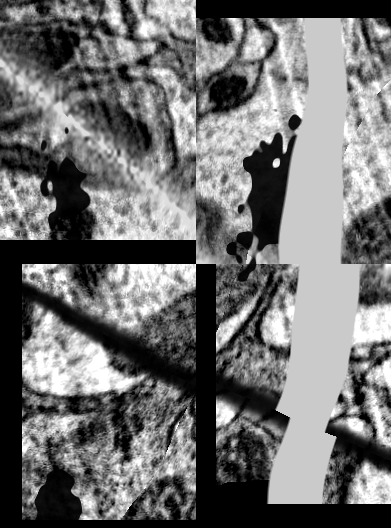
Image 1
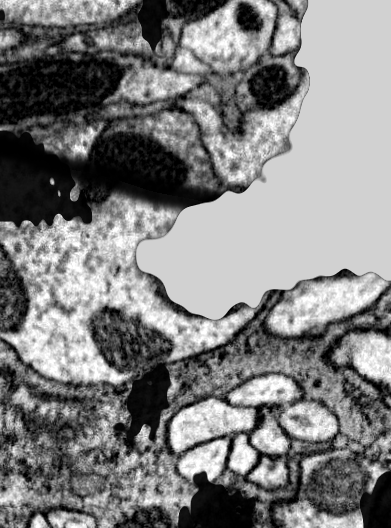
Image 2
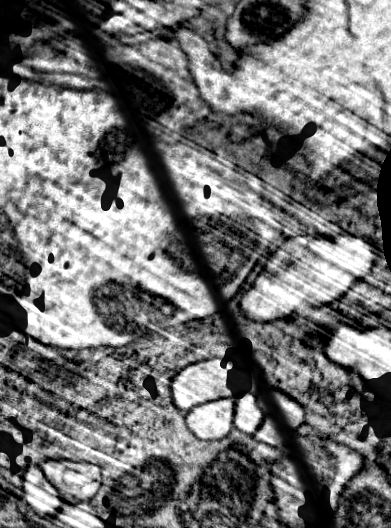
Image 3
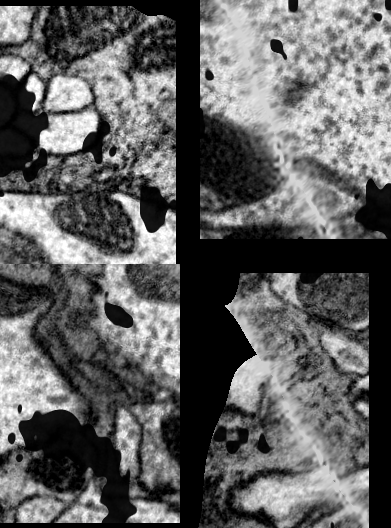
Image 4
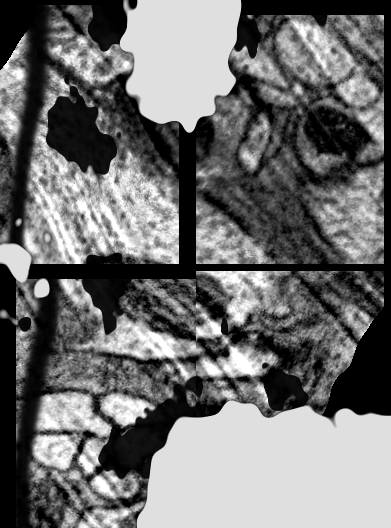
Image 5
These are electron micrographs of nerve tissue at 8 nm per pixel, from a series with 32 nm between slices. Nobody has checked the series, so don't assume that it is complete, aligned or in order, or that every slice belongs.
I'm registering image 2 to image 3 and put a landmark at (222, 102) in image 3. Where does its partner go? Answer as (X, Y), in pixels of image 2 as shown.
(235, 172)

